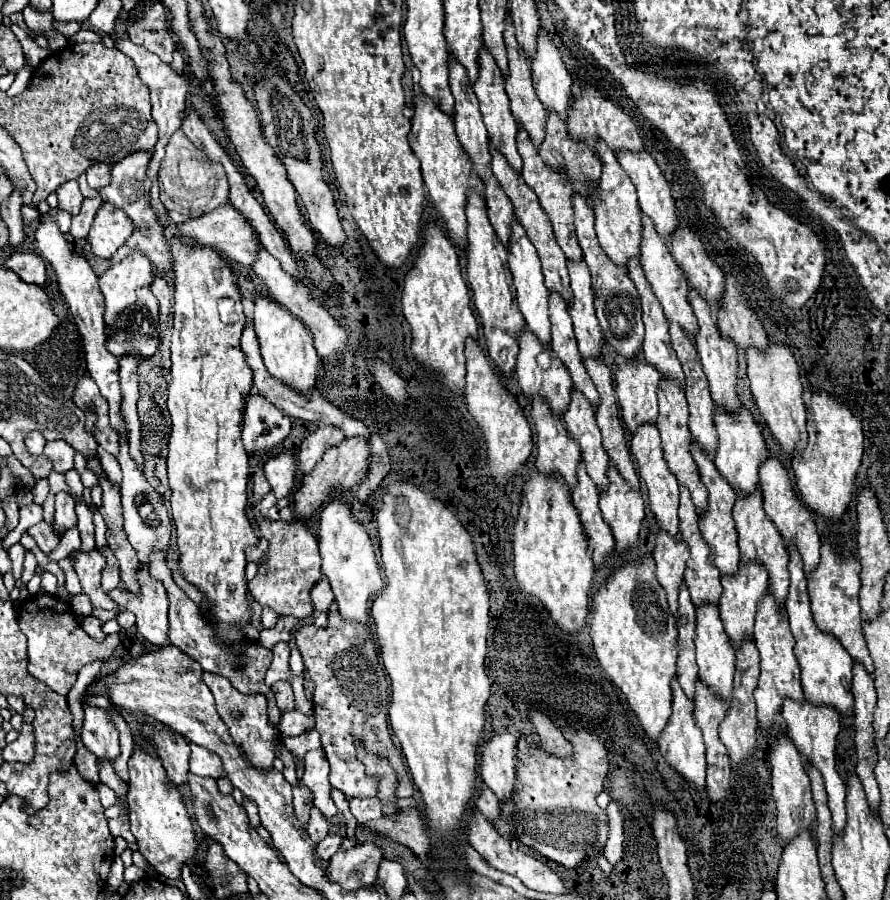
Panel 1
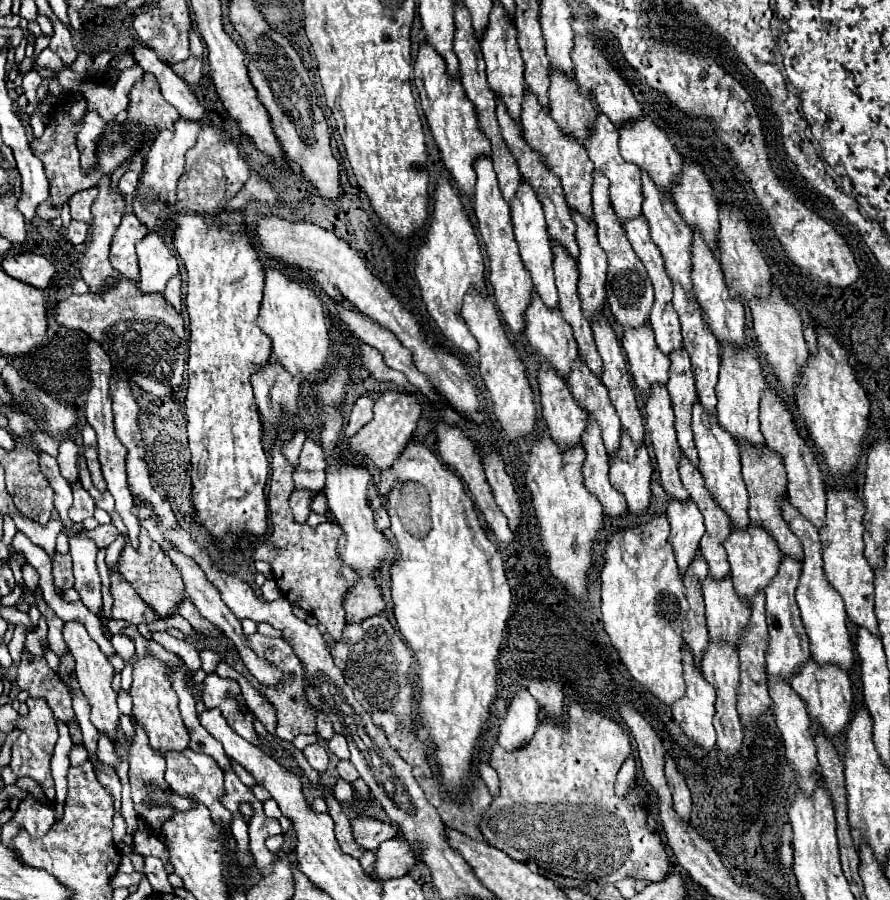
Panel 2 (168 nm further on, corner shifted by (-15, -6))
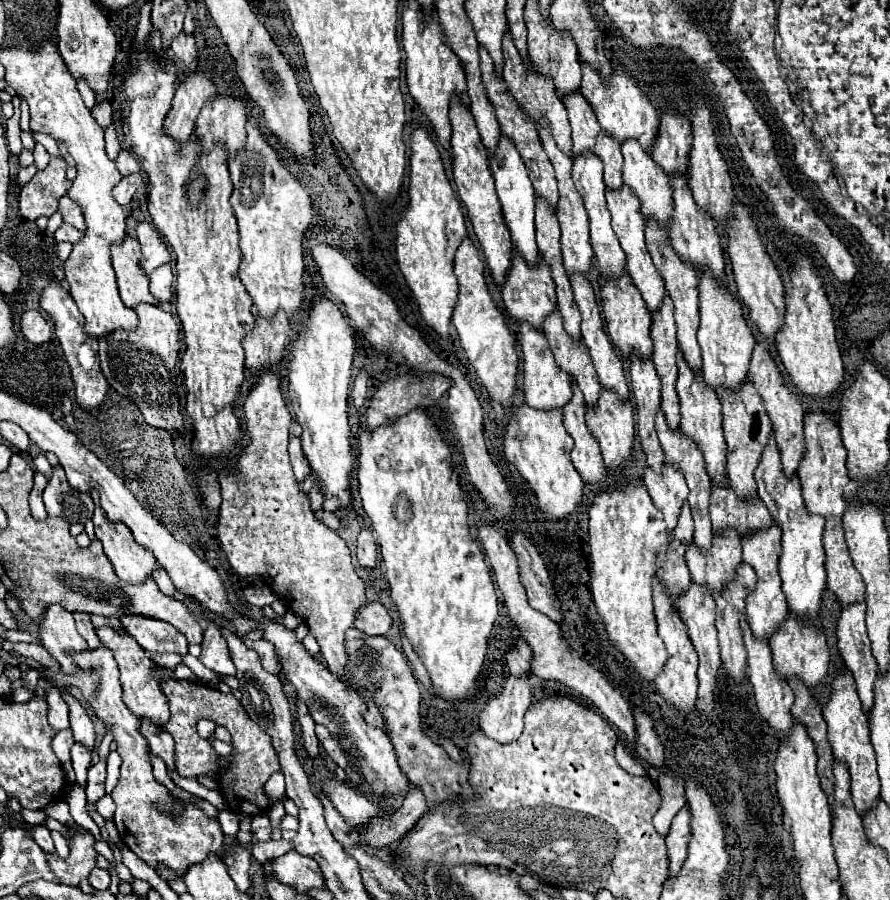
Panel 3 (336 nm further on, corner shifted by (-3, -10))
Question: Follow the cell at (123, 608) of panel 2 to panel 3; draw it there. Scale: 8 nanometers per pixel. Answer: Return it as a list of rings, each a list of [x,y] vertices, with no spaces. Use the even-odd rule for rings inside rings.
[[[128,615],[128,619],[120,621],[148,653],[188,653],[188,639],[170,623],[160,623],[158,619],[140,619],[138,615]]]

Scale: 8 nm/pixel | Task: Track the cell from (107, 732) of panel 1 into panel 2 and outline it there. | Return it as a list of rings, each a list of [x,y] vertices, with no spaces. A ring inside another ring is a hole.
[[[78,621],[64,623],[64,641],[66,641],[68,649],[72,651],[72,655],[76,659],[76,679],[80,683],[80,691],[88,699],[90,721],[94,723],[94,727],[98,729],[98,733],[108,735],[114,743],[118,743],[118,733],[120,733],[118,717],[120,717],[120,711],[116,707],[116,691],[112,689],[112,677],[114,677],[112,665],[108,663],[106,655],[100,651],[100,647],[96,645],[96,641],[90,639],[90,635],[84,629],[82,623],[78,623]]]

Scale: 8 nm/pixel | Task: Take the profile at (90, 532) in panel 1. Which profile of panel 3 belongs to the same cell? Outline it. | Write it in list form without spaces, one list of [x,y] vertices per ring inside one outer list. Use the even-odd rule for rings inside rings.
[[[4,641],[2,649],[8,653],[18,653],[26,659],[34,659],[48,675],[52,675],[54,681],[48,681],[48,675],[44,675],[38,681],[38,687],[36,687],[38,697],[46,697],[48,687],[64,687],[64,685],[78,687],[84,693],[90,707],[94,709],[94,713],[102,719],[104,727],[112,733],[116,751],[122,757],[120,781],[118,781],[116,789],[112,791],[112,799],[116,803],[114,823],[116,823],[122,843],[130,851],[134,851],[152,869],[158,869],[160,865],[164,865],[172,873],[176,873],[176,877],[182,877],[190,865],[202,863],[210,853],[214,853],[218,857],[224,853],[224,833],[222,833],[220,823],[216,819],[206,817],[194,805],[184,807],[184,811],[180,811],[180,815],[176,815],[176,817],[166,817],[166,815],[160,815],[160,811],[156,811],[156,803],[172,803],[174,799],[168,795],[168,789],[164,785],[160,785],[152,775],[148,743],[144,743],[144,737],[136,731],[136,727],[140,725],[140,719],[122,701],[122,687],[118,681],[118,671],[116,671],[116,661],[112,659],[112,651],[104,649],[104,645],[102,645],[96,651],[72,653],[72,659],[82,673],[80,675],[62,675],[60,663],[42,645]]]

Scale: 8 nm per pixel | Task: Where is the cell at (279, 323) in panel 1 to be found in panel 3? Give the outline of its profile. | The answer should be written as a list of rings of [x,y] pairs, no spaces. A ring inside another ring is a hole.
[[[256,117],[246,121],[248,139],[246,145],[230,159],[230,179],[234,183],[234,193],[230,203],[234,207],[240,231],[240,249],[244,253],[240,265],[240,279],[246,285],[248,295],[254,301],[258,315],[274,315],[278,309],[284,309],[288,317],[298,317],[304,303],[304,261],[302,261],[302,237],[312,221],[312,199],[302,187],[302,183],[284,167],[278,151],[266,141],[264,133],[258,127]]]

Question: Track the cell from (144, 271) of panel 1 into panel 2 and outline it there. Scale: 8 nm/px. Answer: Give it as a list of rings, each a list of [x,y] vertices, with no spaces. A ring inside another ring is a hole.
[[[158,233],[146,235],[138,245],[138,263],[140,263],[140,279],[136,287],[142,293],[162,293],[166,283],[178,275],[178,261],[174,253],[162,243]]]

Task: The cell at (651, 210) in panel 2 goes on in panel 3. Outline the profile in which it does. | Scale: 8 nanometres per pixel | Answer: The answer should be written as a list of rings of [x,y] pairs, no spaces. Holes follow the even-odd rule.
[[[628,139],[622,143],[622,155],[624,155],[624,167],[622,167],[622,179],[626,185],[632,187],[632,191],[642,201],[642,213],[644,217],[654,217],[662,227],[668,227],[672,217],[672,185],[666,171],[648,155],[648,151],[636,141]]]

